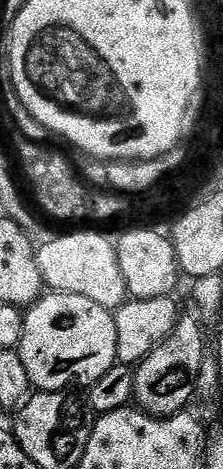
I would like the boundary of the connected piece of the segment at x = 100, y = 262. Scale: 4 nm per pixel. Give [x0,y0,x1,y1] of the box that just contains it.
[36,233,125,311]

